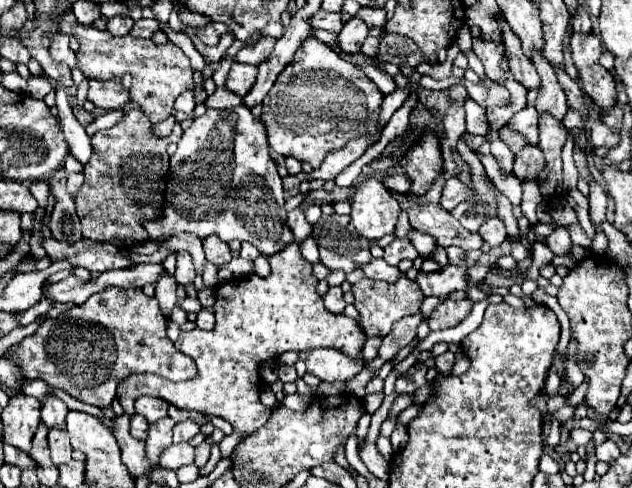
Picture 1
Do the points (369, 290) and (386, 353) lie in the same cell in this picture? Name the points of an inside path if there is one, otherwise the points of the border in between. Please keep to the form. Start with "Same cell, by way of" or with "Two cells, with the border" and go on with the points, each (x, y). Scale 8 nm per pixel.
Two cells, with the border (382, 338), (390, 332), (394, 323), (420, 312)

